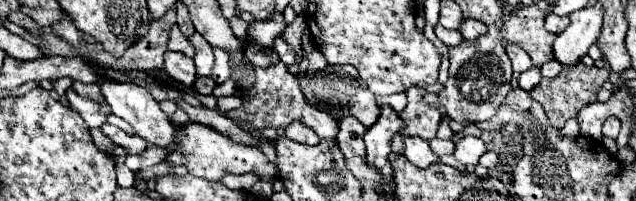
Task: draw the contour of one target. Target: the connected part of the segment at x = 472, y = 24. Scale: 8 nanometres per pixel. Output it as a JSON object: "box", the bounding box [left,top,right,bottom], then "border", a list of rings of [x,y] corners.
{"box":[461,18,483,40],"border":[[[467,18],[465,22],[461,22],[461,36],[465,38],[465,40],[475,40],[479,34],[483,34],[483,24],[481,22],[477,22],[477,20],[471,20],[471,18]]]}

